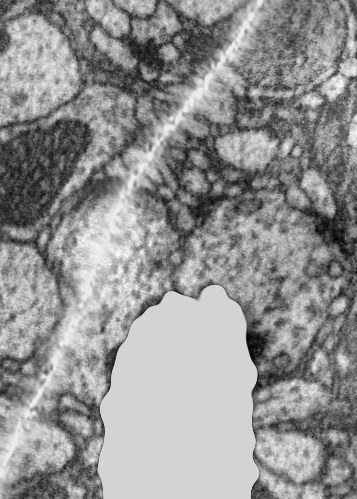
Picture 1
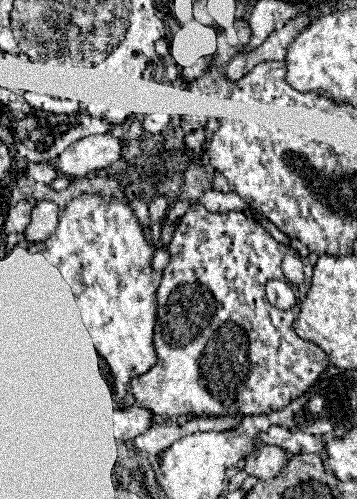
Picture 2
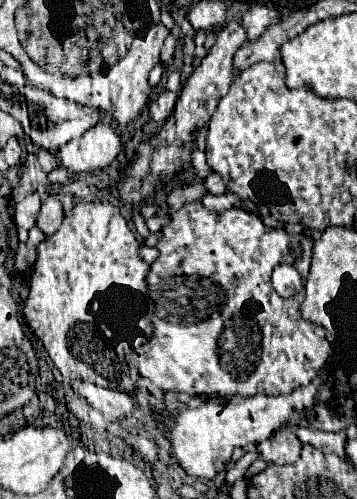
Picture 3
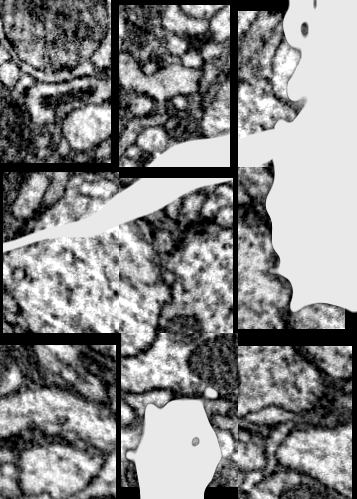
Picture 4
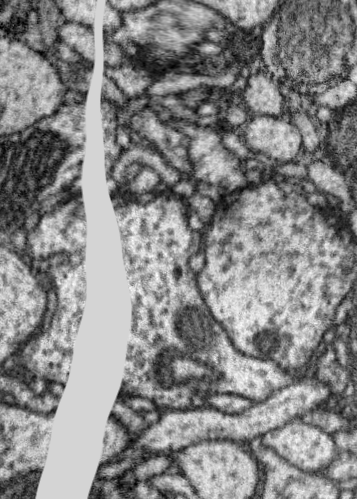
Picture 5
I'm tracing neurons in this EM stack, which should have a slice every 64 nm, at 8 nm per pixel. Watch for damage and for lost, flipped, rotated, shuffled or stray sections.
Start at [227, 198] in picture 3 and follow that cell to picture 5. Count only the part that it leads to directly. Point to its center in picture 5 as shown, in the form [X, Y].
[147, 178]

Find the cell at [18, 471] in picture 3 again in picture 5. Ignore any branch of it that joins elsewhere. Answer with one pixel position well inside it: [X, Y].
[305, 446]

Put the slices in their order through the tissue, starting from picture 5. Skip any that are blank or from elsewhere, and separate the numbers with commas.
5, 1, 4, 2, 3

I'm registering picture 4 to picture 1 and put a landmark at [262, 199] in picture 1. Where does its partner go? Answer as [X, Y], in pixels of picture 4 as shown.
[87, 186]

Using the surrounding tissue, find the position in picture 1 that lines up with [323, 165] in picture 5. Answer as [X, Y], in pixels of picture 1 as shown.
[299, 163]

